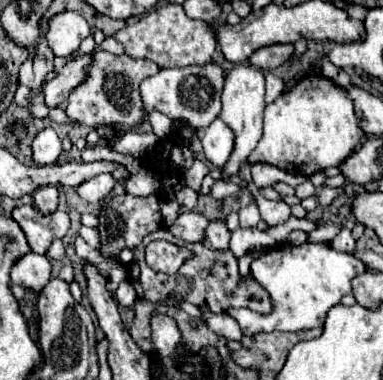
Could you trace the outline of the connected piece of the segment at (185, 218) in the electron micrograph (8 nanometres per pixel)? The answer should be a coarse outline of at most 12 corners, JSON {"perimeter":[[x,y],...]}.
{"perimeter":[[185,211],[167,231],[187,243],[205,235],[209,219]]}

